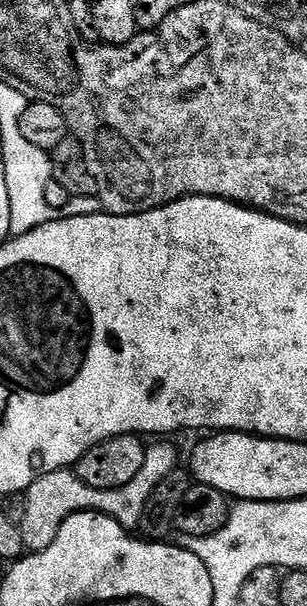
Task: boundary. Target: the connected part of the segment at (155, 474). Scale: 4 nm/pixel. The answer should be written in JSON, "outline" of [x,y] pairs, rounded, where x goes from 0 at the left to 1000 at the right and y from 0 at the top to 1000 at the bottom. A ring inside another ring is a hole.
{"outline":[[[511,726],[502,736],[489,734],[472,746],[466,772],[427,799],[371,809],[326,809],[296,805],[257,792],[257,785],[225,772],[182,776],[101,799],[101,805],[78,810],[81,850],[62,855],[62,873],[81,893],[85,909],[104,911],[153,904],[166,891],[192,878],[205,858],[218,858],[238,848],[267,848],[300,842],[309,848],[342,848],[410,871],[446,871],[456,865],[456,851],[466,850],[469,833],[482,822],[505,812],[515,800],[550,789],[547,782],[577,769],[577,743],[560,736],[560,728]]]}

